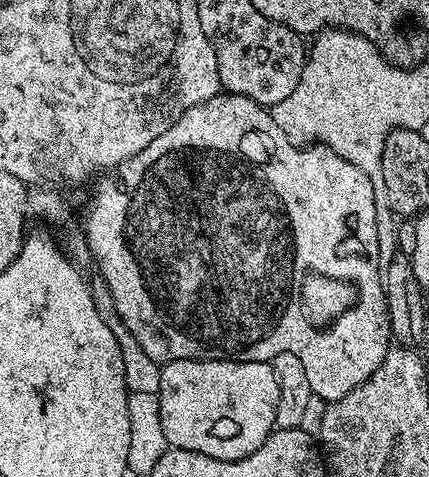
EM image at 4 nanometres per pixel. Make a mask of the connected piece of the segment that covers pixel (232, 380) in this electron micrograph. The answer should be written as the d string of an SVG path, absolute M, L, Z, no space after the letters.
M166 361L161 365L156 395L168 448L238 461L259 451L274 432L279 379L268 361Z

